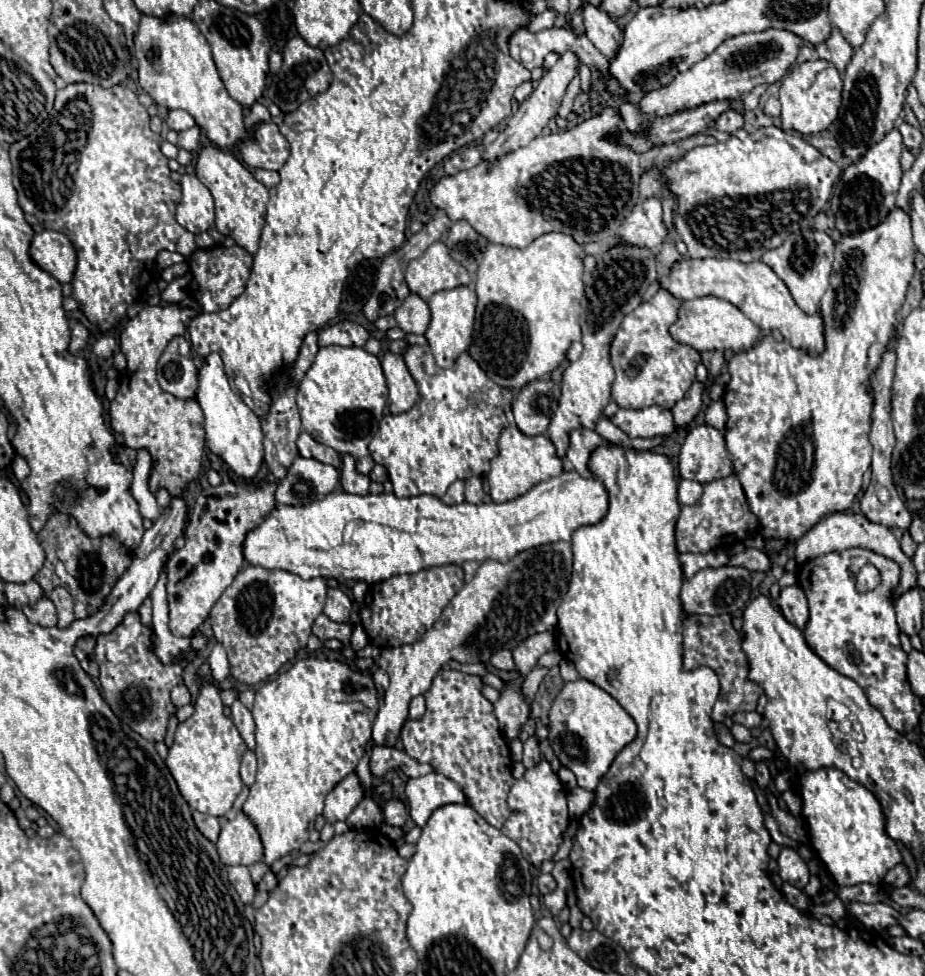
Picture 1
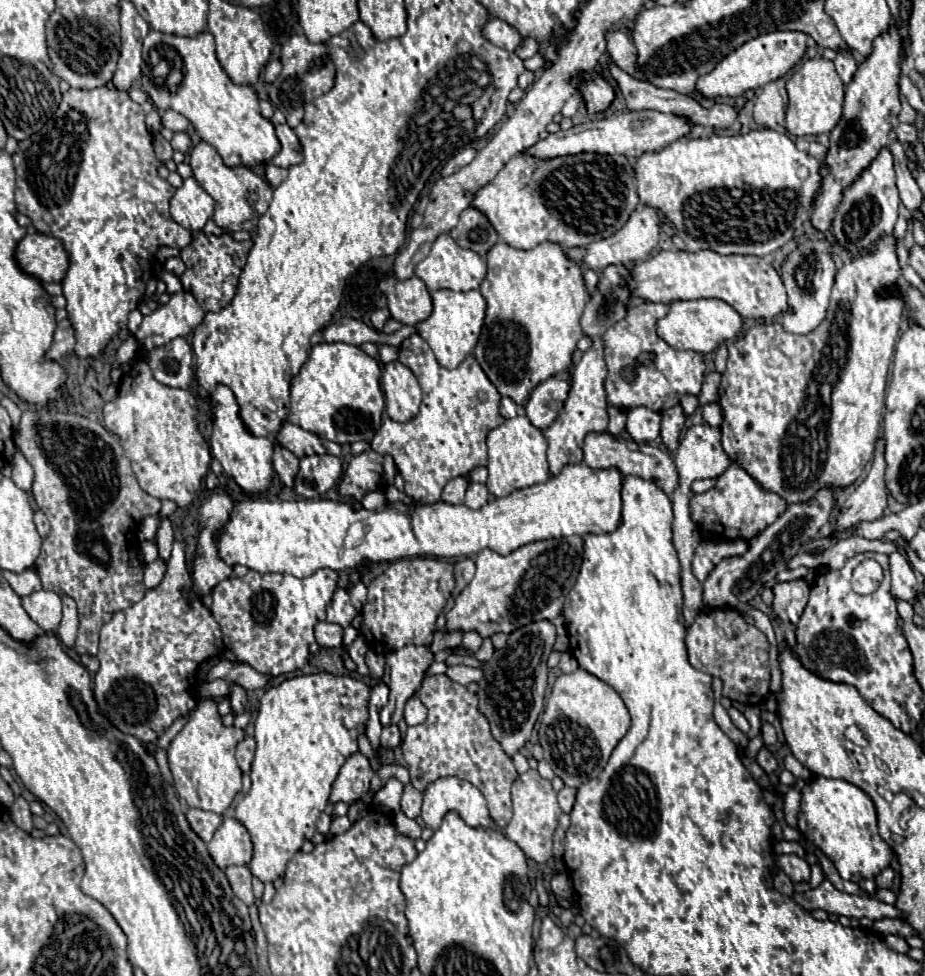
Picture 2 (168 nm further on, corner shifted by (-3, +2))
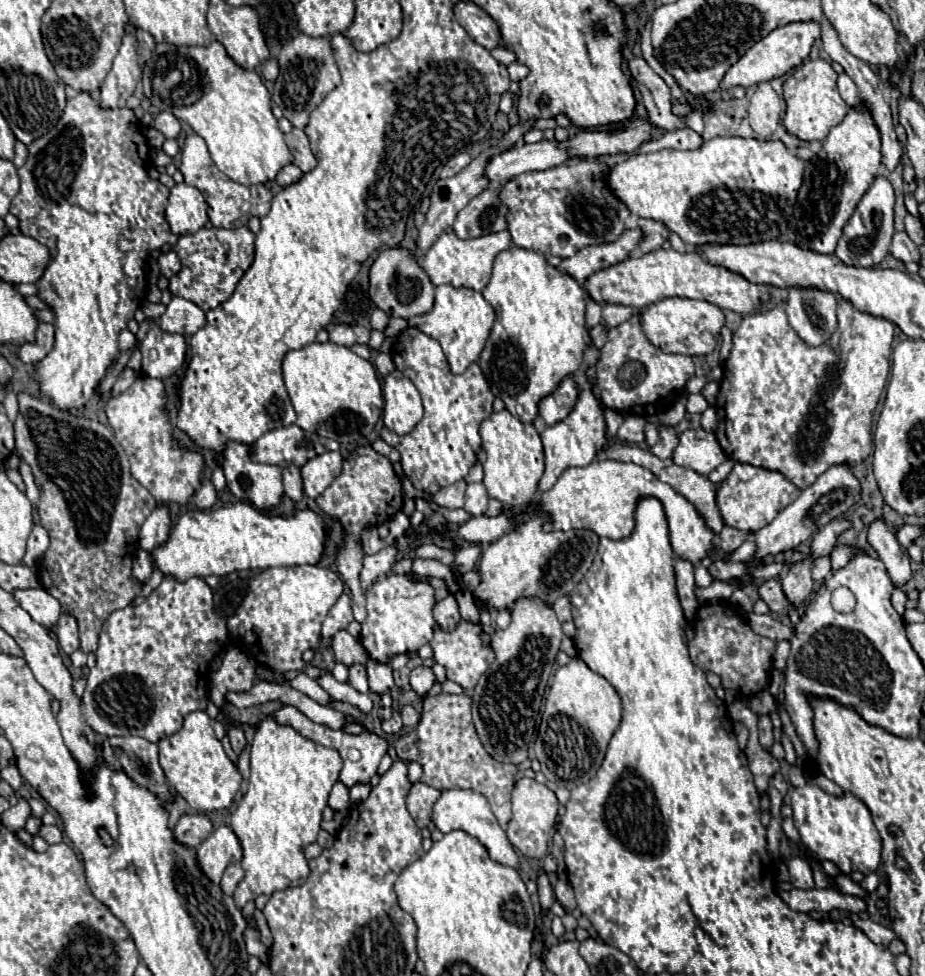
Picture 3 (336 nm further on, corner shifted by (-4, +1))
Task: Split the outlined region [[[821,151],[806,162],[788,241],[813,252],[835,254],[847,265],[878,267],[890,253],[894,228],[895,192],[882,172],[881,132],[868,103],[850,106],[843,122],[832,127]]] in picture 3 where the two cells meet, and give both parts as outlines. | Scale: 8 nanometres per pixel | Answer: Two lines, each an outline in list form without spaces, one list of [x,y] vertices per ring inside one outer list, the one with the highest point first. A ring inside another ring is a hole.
[[[862,100],[862,105],[850,106],[843,122],[832,127],[822,143],[821,151],[806,162],[787,239],[813,252],[834,254],[845,222],[875,177],[882,172],[881,132],[868,103]]]
[[[881,172],[860,198],[854,213],[845,222],[841,238],[836,245],[835,256],[847,265],[878,267],[878,264],[890,253],[892,237],[896,232],[894,228],[895,202],[895,192],[889,178]]]

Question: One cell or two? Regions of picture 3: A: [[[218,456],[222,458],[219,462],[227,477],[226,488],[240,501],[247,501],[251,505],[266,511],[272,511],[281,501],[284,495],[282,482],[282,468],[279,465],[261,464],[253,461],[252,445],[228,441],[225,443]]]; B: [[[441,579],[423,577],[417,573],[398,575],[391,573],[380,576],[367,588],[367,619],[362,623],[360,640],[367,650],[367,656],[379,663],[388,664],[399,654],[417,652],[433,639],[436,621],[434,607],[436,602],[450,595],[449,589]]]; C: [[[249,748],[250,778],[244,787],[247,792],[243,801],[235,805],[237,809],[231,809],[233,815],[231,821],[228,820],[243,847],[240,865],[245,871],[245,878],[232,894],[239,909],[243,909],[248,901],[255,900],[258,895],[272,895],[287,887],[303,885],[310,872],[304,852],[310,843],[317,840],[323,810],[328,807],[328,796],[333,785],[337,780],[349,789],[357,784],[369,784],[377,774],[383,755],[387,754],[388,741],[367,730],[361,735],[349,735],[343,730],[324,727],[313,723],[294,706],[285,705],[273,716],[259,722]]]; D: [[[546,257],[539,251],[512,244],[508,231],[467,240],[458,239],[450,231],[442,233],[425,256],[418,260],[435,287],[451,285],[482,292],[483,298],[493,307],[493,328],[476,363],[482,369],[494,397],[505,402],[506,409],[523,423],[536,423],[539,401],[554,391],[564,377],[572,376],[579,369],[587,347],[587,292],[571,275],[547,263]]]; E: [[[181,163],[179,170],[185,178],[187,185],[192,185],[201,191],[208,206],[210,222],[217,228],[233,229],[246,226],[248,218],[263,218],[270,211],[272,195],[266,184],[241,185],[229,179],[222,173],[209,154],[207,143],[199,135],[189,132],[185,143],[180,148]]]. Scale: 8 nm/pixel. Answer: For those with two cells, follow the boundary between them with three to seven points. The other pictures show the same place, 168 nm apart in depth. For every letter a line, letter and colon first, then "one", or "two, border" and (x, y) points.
A: one
B: two, border (424, 577), (434, 588), (436, 601)
C: two, border (273, 715), (277, 721), (292, 725), (303, 735), (335, 748), (343, 765), (338, 780)
D: two, border (512, 246), (504, 248), (494, 258), (490, 279), (482, 291)
E: one

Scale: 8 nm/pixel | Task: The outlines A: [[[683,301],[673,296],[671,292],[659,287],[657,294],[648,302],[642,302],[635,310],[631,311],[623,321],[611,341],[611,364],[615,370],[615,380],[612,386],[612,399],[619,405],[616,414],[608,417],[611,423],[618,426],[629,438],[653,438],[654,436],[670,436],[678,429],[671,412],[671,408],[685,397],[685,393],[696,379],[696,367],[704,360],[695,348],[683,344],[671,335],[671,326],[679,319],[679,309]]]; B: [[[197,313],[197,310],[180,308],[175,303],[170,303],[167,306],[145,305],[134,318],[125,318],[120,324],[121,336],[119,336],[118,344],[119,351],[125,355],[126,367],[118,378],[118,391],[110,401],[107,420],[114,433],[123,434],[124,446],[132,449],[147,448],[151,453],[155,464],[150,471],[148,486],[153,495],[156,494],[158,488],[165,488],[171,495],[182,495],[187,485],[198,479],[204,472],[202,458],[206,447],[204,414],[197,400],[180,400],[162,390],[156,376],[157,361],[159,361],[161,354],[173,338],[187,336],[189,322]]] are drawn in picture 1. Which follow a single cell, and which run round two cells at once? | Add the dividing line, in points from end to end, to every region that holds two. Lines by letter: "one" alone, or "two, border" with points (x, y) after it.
A: two, border (619, 408), (641, 409), (655, 404), (670, 409)
B: one

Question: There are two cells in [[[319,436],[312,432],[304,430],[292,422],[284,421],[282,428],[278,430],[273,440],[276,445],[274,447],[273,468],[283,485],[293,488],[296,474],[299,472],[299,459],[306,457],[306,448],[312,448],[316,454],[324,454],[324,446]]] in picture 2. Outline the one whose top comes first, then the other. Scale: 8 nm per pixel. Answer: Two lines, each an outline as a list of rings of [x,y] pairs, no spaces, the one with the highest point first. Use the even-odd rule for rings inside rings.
[[[284,421],[282,428],[278,430],[273,440],[285,450],[288,450],[296,456],[296,458],[306,457],[306,448],[312,448],[316,454],[324,454],[324,446],[319,436],[312,432],[304,430],[292,422]]]
[[[275,445],[273,468],[283,485],[293,488],[296,474],[299,472],[299,458],[280,445]]]

